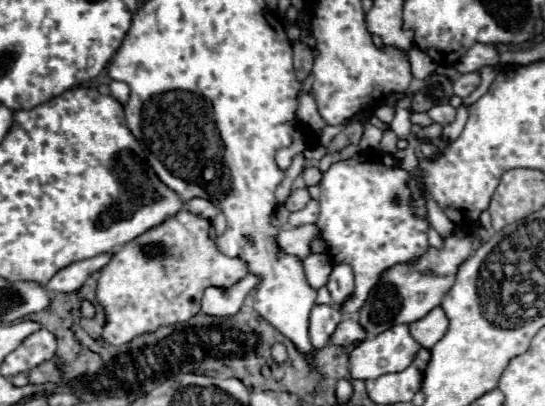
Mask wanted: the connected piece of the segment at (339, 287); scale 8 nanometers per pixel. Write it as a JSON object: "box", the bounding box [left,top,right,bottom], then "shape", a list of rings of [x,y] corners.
{"box":[326,262,354,306],"shape":[[[334,262],[326,288],[330,290],[334,304],[340,306],[352,294],[352,290],[354,290],[354,274],[352,274],[352,268],[348,264]]]}

